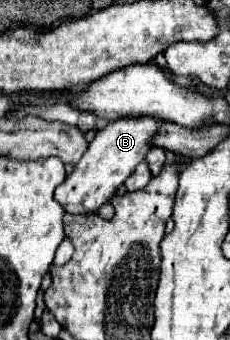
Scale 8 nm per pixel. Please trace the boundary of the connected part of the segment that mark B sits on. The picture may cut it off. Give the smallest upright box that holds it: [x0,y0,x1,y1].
[55,117,165,213]

